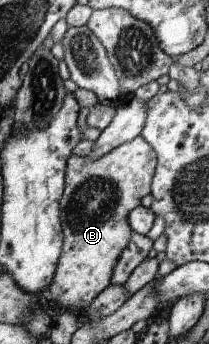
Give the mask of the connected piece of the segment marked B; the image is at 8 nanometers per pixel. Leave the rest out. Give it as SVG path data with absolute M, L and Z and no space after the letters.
M141 135L112 148L100 158L78 156L69 159L65 173L64 192L60 200L62 232L64 240L53 281L48 286L47 296L73 313L79 313L112 282L114 266L128 246L133 230L128 216L140 205L140 200L151 193L152 178L158 164L156 150Z

